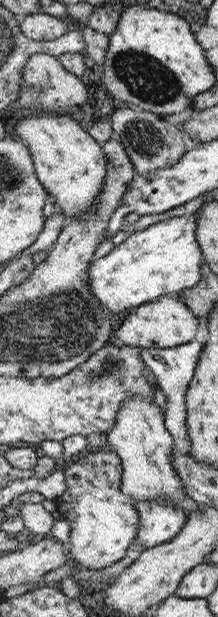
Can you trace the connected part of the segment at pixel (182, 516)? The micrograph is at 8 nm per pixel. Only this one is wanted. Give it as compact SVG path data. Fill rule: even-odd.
M144 500L136 504L141 515L139 544L153 548L170 541L187 522L187 513L166 500Z

